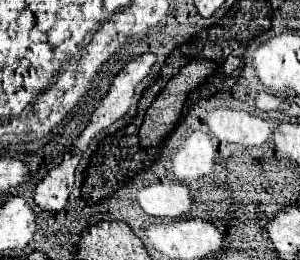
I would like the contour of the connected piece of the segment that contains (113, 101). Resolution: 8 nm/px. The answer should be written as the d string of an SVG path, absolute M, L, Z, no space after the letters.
M147 52L143 56L137 56L137 58L131 58L131 62L127 62L117 78L112 81L105 98L101 98L101 102L97 104L95 112L91 114L85 130L77 136L77 140L73 142L73 146L77 150L85 150L87 144L107 126L111 126L115 120L119 120L127 110L129 110L129 104L131 104L131 98L133 98L133 92L135 92L135 86L141 82L141 78L149 72L147 70L147 60L149 64L155 62L155 54Z

